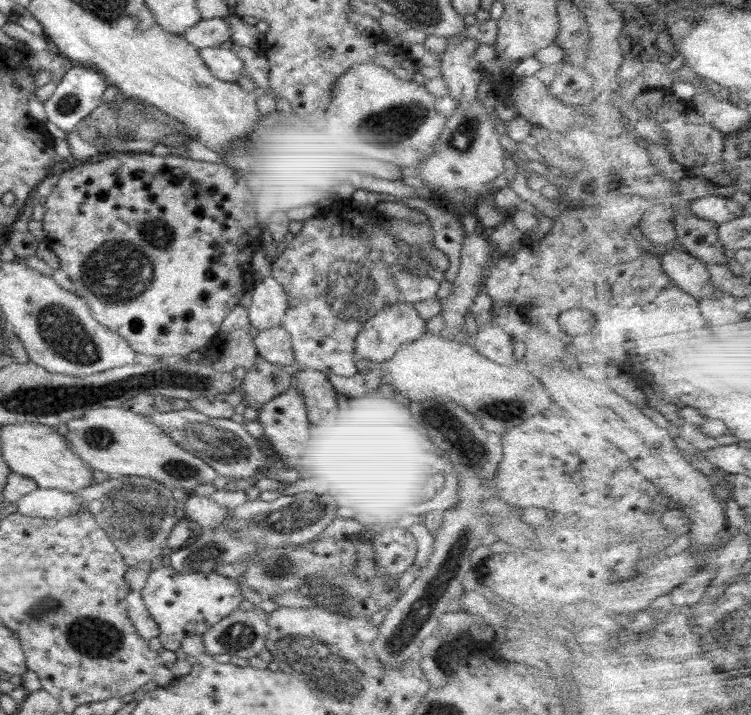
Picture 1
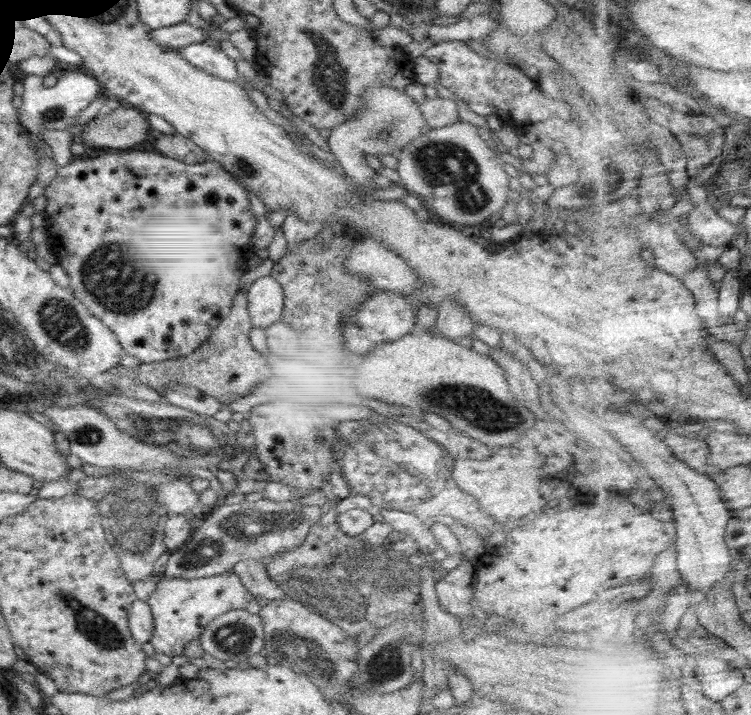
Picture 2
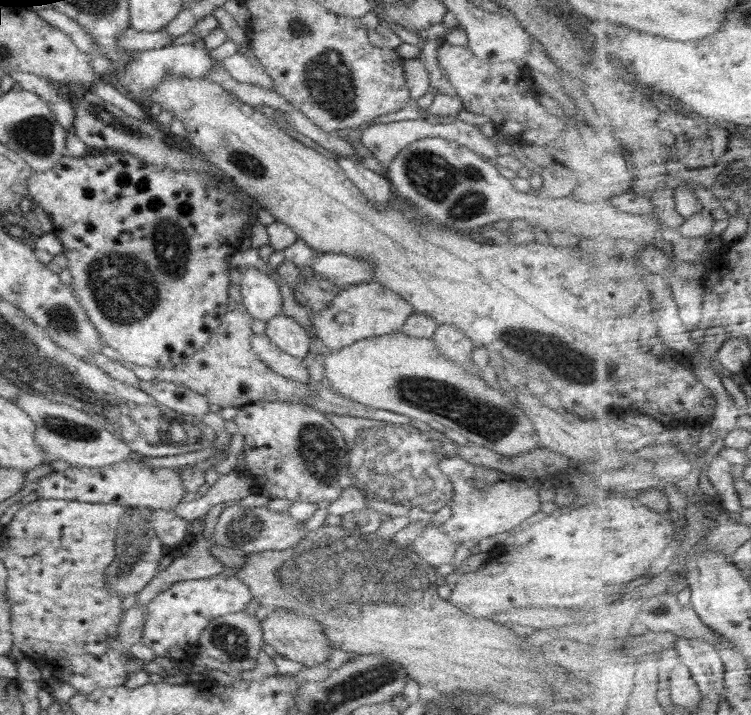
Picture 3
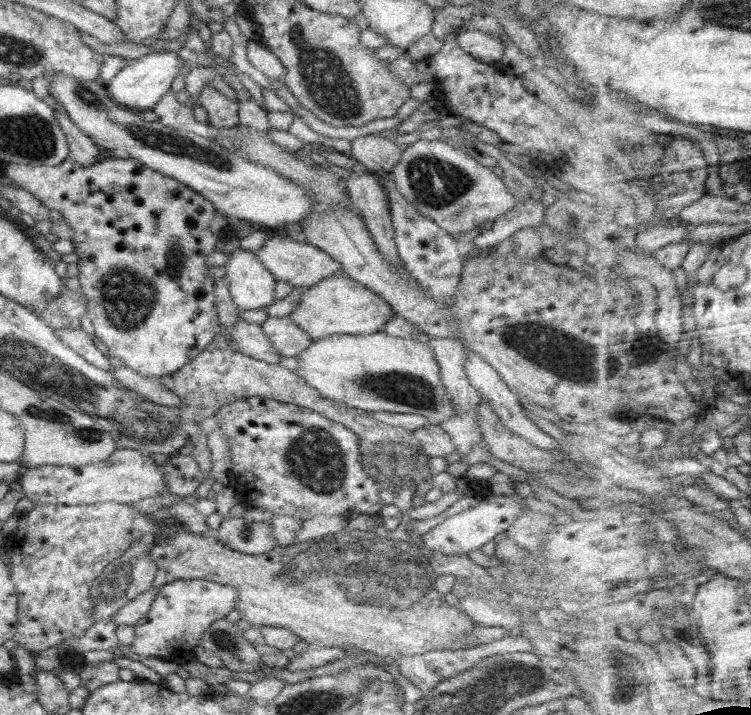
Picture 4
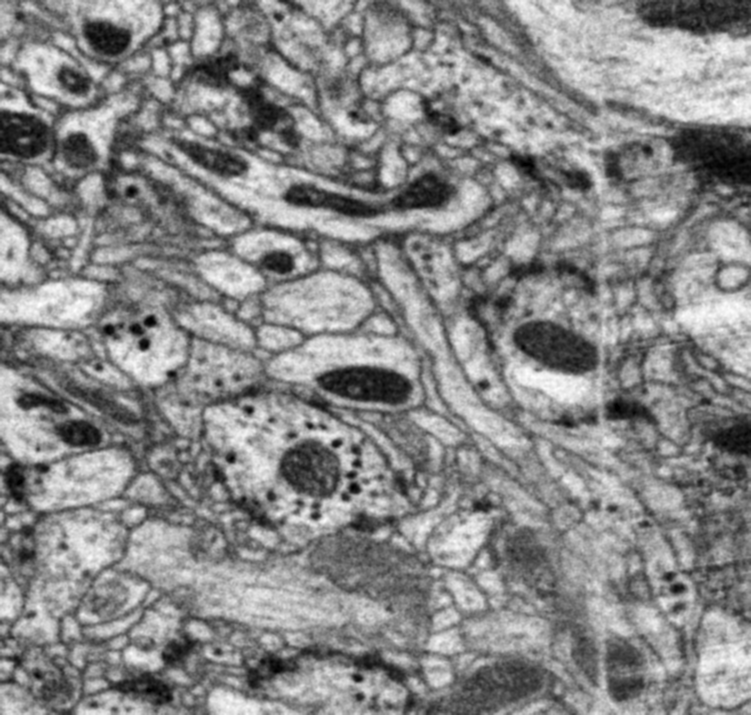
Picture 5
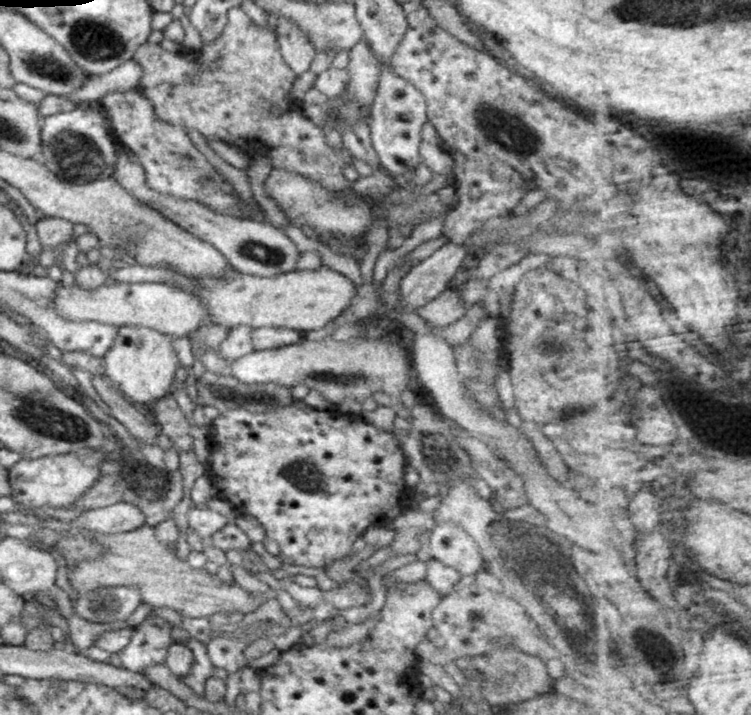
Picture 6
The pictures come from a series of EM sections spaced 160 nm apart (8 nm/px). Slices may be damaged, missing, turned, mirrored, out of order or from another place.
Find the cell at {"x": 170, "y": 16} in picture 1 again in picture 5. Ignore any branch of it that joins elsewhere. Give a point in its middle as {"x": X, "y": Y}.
{"x": 113, "y": 24}

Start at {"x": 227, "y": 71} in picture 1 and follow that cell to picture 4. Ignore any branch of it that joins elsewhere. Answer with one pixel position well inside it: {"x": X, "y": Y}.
{"x": 145, "y": 81}

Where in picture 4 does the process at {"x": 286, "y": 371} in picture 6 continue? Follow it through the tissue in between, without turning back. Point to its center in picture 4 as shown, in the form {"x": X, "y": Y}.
{"x": 377, "y": 372}

